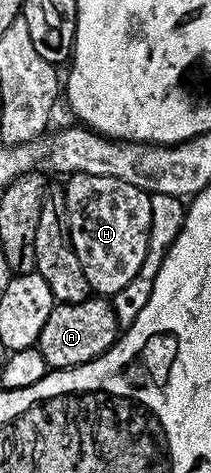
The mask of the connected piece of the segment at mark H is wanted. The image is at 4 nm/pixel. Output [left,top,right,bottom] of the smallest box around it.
[64,173,151,297]

